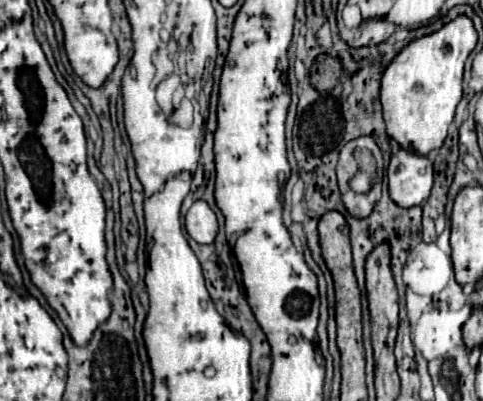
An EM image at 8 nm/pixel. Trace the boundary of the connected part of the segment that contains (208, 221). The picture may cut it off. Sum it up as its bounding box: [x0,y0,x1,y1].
[185,201,217,243]

